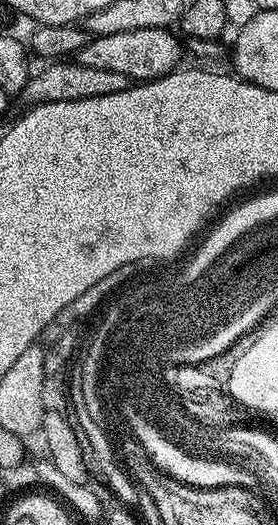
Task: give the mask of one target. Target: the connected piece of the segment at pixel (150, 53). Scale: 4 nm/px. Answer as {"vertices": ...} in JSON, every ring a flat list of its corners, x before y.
{"vertices":[[149,28,148,30,120,30,120,34,95,36,90,44,79,49,77,63,96,66,96,70,116,70,129,76,134,82,149,82,168,75,179,67,178,59,184,52,181,44,173,36,170,28]]}

